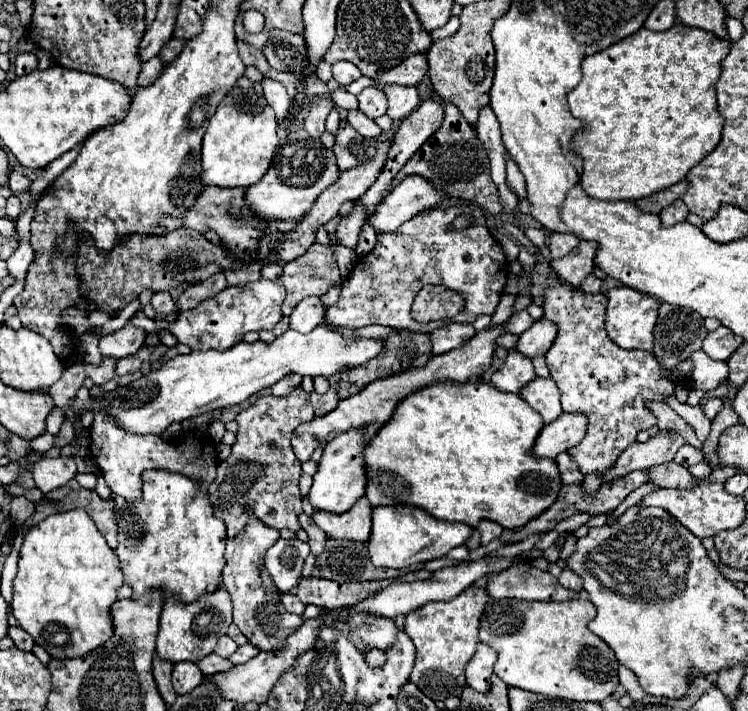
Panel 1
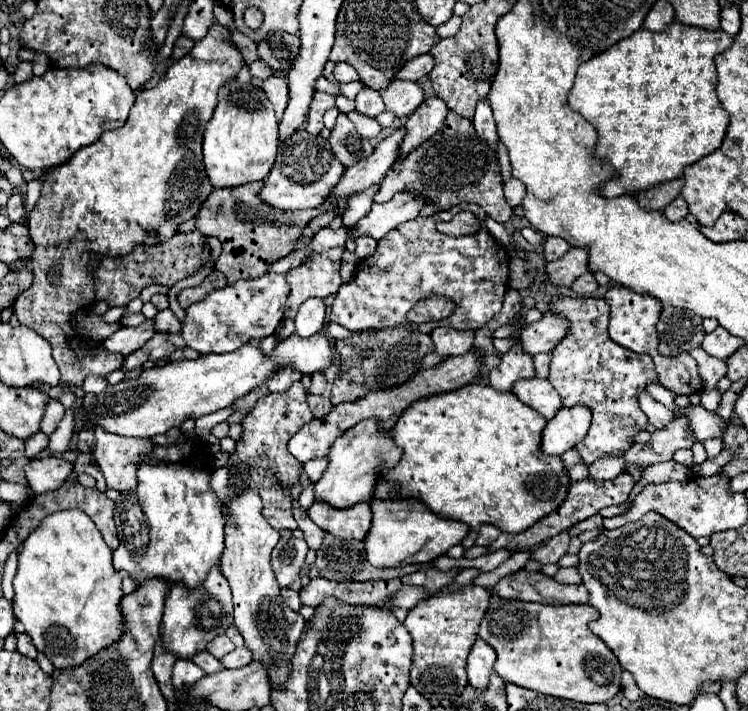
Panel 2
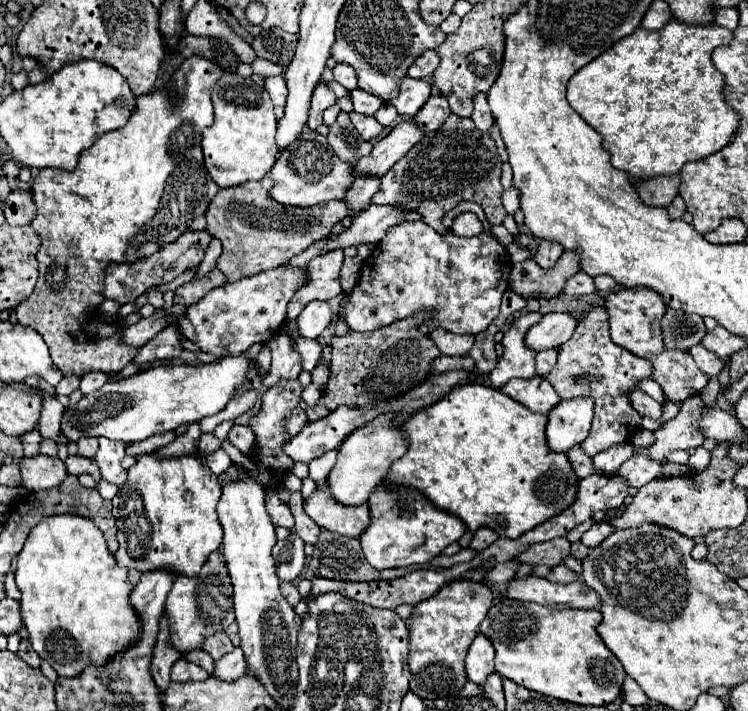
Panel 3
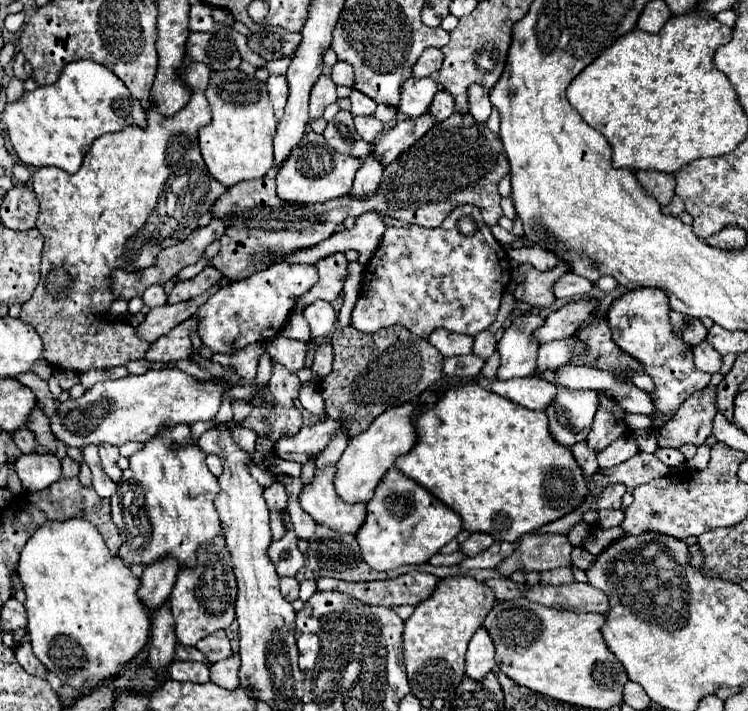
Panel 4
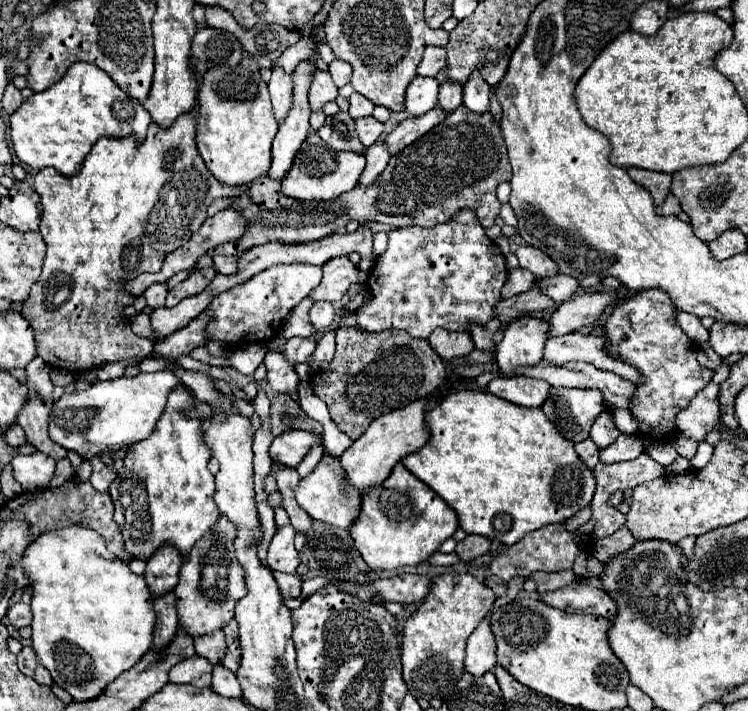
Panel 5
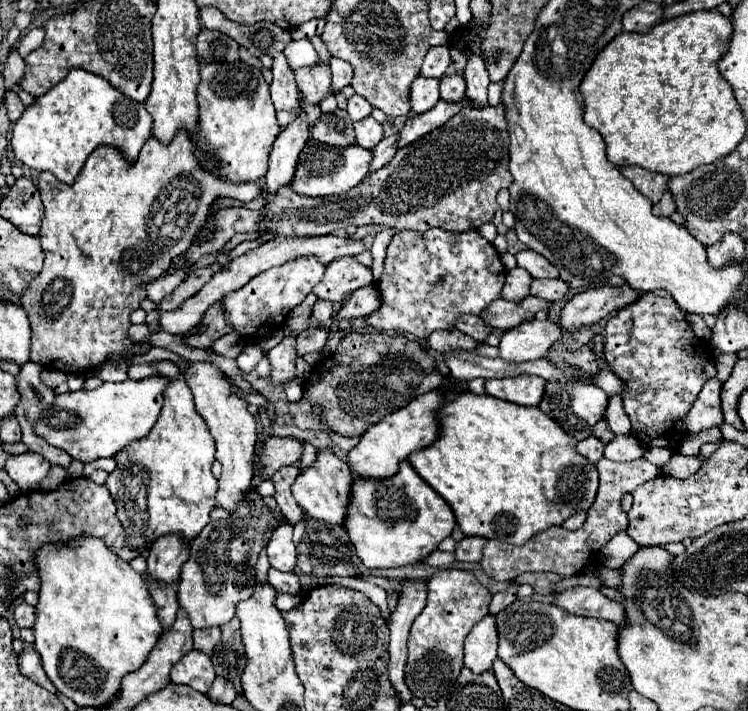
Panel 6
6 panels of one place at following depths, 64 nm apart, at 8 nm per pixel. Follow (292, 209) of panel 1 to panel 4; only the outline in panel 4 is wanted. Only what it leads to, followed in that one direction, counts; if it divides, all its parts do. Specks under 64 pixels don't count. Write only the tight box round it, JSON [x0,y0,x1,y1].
[276,132,362,204]

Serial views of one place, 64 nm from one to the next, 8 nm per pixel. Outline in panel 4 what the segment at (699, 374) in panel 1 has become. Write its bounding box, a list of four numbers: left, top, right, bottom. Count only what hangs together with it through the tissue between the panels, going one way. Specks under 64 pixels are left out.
[692,342,722,374]

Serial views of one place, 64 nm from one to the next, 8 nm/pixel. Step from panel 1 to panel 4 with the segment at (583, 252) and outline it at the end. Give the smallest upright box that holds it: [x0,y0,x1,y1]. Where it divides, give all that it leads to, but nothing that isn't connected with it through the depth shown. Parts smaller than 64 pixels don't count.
[514,264,568,308]

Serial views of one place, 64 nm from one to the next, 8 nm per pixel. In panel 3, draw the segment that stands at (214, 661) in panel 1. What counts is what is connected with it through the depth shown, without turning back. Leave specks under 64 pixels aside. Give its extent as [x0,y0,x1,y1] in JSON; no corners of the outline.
[182,650,214,674]

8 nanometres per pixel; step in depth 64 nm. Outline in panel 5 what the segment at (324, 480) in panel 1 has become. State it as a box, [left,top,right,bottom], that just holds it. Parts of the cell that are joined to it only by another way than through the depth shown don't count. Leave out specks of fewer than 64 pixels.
[340,398,430,494]

